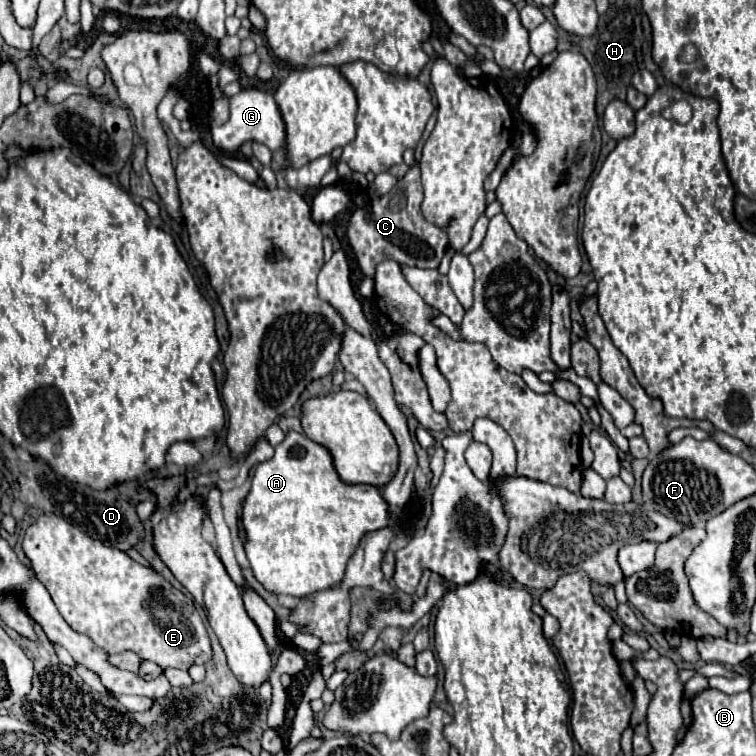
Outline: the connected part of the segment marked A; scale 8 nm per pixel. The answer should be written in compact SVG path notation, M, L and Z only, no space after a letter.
M288 432L286 438L276 446L274 456L256 466L256 472L252 476L252 486L250 486L250 492L244 500L244 504L242 504L242 514L240 514L240 528L244 530L244 552L246 552L246 558L250 562L254 578L272 594L288 594L288 596L296 596L296 598L304 598L304 596L310 596L314 592L328 590L328 588L336 586L344 576L346 564L348 564L350 556L354 554L354 548L358 548L358 540L366 532L374 532L374 530L382 528L382 524L386 524L386 504L382 504L380 490L376 486L368 486L368 484L346 484L346 482L342 482L338 478L334 466L332 466L330 452L324 446L312 442L308 436L304 436L300 432Z

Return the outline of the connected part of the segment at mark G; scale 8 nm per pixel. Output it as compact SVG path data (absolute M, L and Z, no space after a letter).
M246 88L240 90L236 96L230 98L230 118L226 120L226 124L216 126L212 130L212 142L216 148L228 152L228 154L236 154L240 150L242 144L252 144L252 142L260 142L264 146L268 146L272 152L282 152L286 150L286 126L282 120L282 114L274 102L274 96L256 88Z

